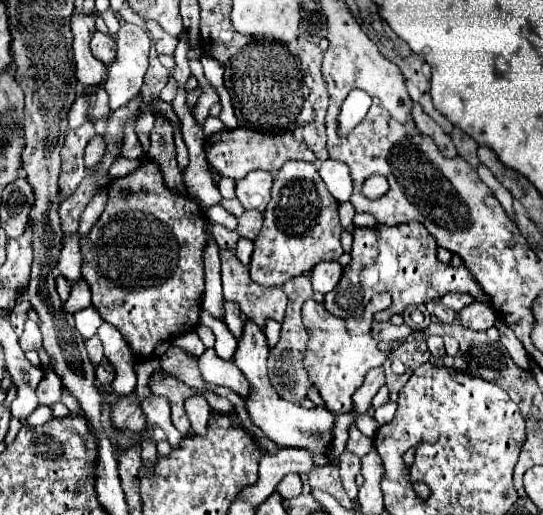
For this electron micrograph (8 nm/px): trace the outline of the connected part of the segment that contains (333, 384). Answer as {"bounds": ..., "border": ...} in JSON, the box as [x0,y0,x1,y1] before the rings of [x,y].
{"bounds":[304,295,390,413],"border":[[[376,295],[374,299],[376,301],[370,301],[360,317],[352,319],[340,319],[326,313],[326,309],[314,299],[308,299],[304,303],[304,325],[310,335],[304,365],[308,367],[310,381],[318,387],[326,407],[334,413],[344,413],[346,409],[352,409],[354,389],[362,385],[366,373],[372,367],[380,367],[388,357],[386,351],[378,349],[378,341],[372,337],[372,321],[376,311],[382,311],[390,305],[390,295]]]}

